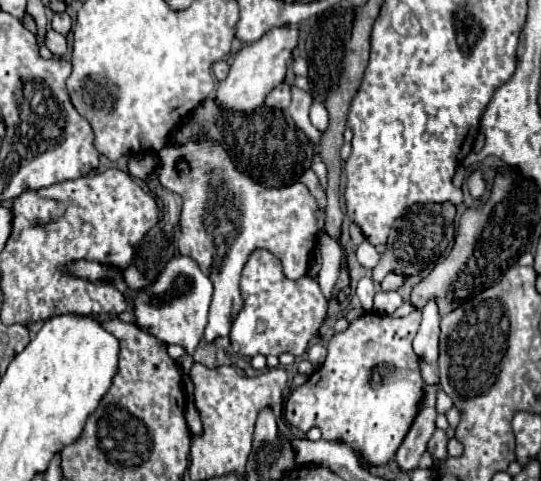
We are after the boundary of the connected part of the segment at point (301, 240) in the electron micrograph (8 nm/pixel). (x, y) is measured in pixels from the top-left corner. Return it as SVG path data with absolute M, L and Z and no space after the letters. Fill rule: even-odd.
M192 139L186 145L162 149L158 157L162 163L158 177L160 183L170 191L180 193L184 201L178 249L182 255L194 259L214 285L208 325L204 331L204 339L212 343L214 339L230 333L234 299L236 307L242 309L238 287L240 271L254 249L268 249L274 253L284 265L284 275L290 279L298 279L308 273L308 261L318 233L318 203L304 183L294 183L280 189L262 187L248 175L236 171L228 151L224 151L218 143Z

